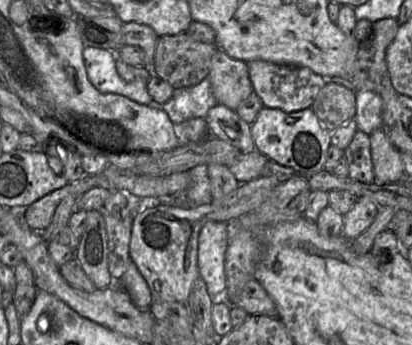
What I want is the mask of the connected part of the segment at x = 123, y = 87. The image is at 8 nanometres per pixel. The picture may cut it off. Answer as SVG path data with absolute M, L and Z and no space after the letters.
M84 47L83 60L90 83L101 93L113 93L126 96L127 98L145 105L151 105L152 97L149 95L146 86L139 82L126 82L117 72L116 53L102 48Z

